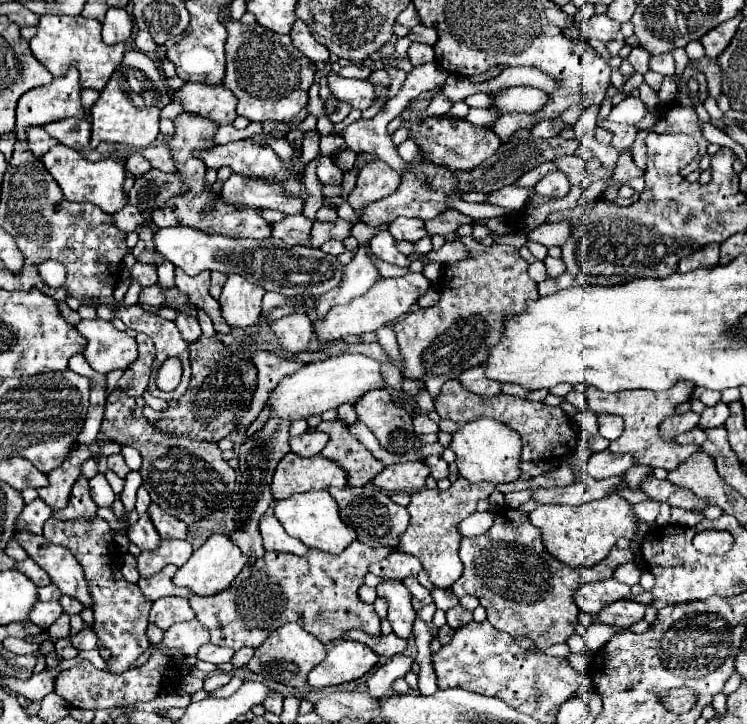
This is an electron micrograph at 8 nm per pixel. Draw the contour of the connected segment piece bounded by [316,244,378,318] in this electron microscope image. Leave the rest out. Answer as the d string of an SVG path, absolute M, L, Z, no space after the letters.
M360 244L358 252L354 254L354 260L344 266L344 278L336 290L330 290L316 300L316 312L318 318L326 318L328 310L336 304L348 304L352 298L366 294L370 286L378 280L378 270L366 256L364 244Z

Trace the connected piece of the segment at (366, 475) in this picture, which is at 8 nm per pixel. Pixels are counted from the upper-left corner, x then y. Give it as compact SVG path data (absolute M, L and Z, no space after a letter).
M340 420L320 422L316 430L330 434L322 456L340 462L348 470L348 486L364 486L378 472L384 470L384 464L378 462L356 438L348 434L348 426Z

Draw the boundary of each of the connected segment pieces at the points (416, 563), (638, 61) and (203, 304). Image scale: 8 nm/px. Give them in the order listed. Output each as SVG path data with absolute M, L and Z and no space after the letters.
M398 550L390 552L382 562L370 566L370 572L384 580L404 580L408 576L416 576L420 570L422 562L416 556Z
M636 46L636 48L632 48L632 52L626 60L634 66L636 72L646 74L648 72L648 58L650 58L650 54L646 50L640 50L640 46Z
M176 270L176 286L180 288L180 292L188 294L188 298L194 306L206 310L206 314L212 318L214 330L218 334L230 334L232 332L232 328L228 326L228 322L224 322L224 318L220 314L218 302L208 294L208 286L210 286L210 272L208 270L202 270L196 276L188 276L182 270Z

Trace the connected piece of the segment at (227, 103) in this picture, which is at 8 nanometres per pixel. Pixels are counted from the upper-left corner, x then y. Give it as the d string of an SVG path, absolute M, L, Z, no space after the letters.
M186 82L180 90L174 92L176 100L184 104L186 112L200 114L214 122L230 124L236 114L236 96L224 84L196 84Z

